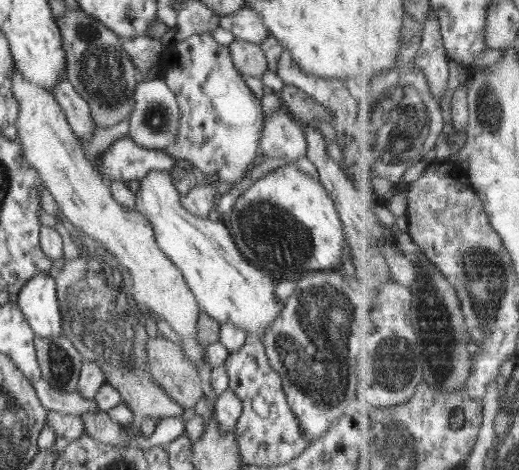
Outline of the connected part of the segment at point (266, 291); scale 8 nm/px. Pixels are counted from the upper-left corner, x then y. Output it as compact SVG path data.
M149 171L134 185L134 190L136 209L150 220L157 246L179 268L201 311L219 324L235 325L246 334L258 334L263 340L266 330L283 310L275 298L271 273L255 267L242 256L223 218L214 222L187 212L170 172Z

